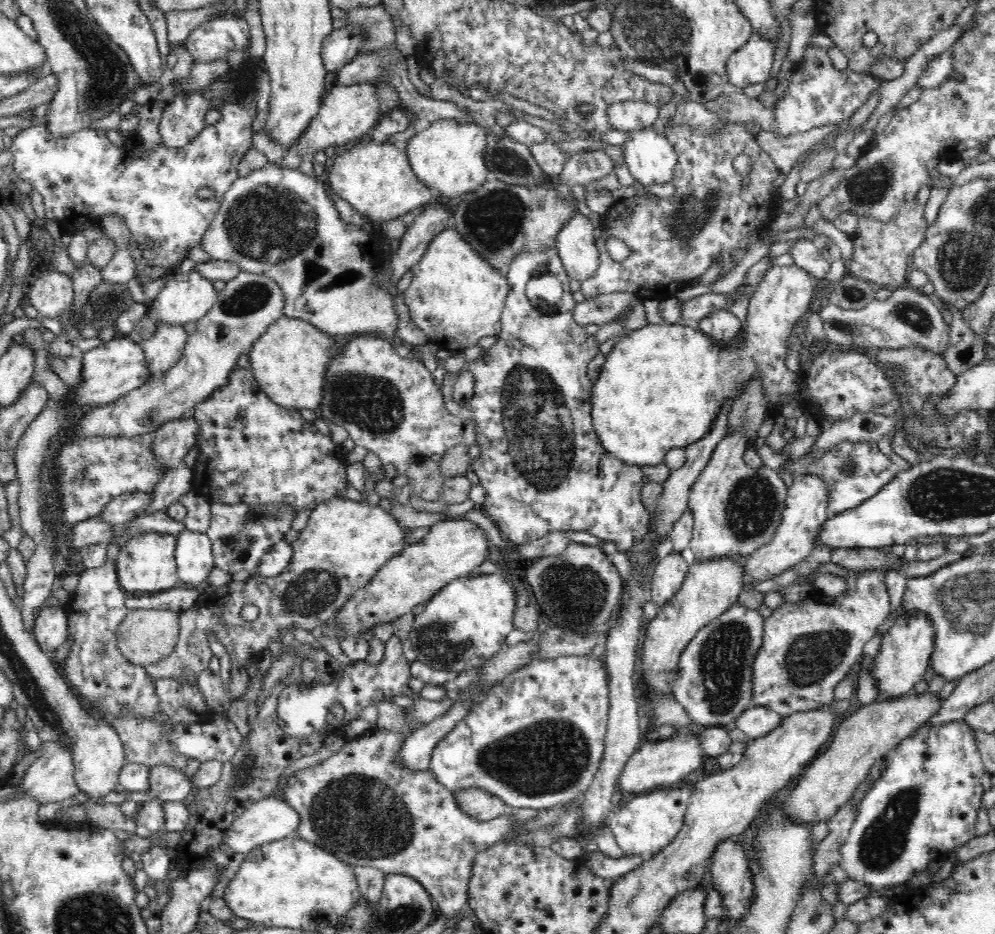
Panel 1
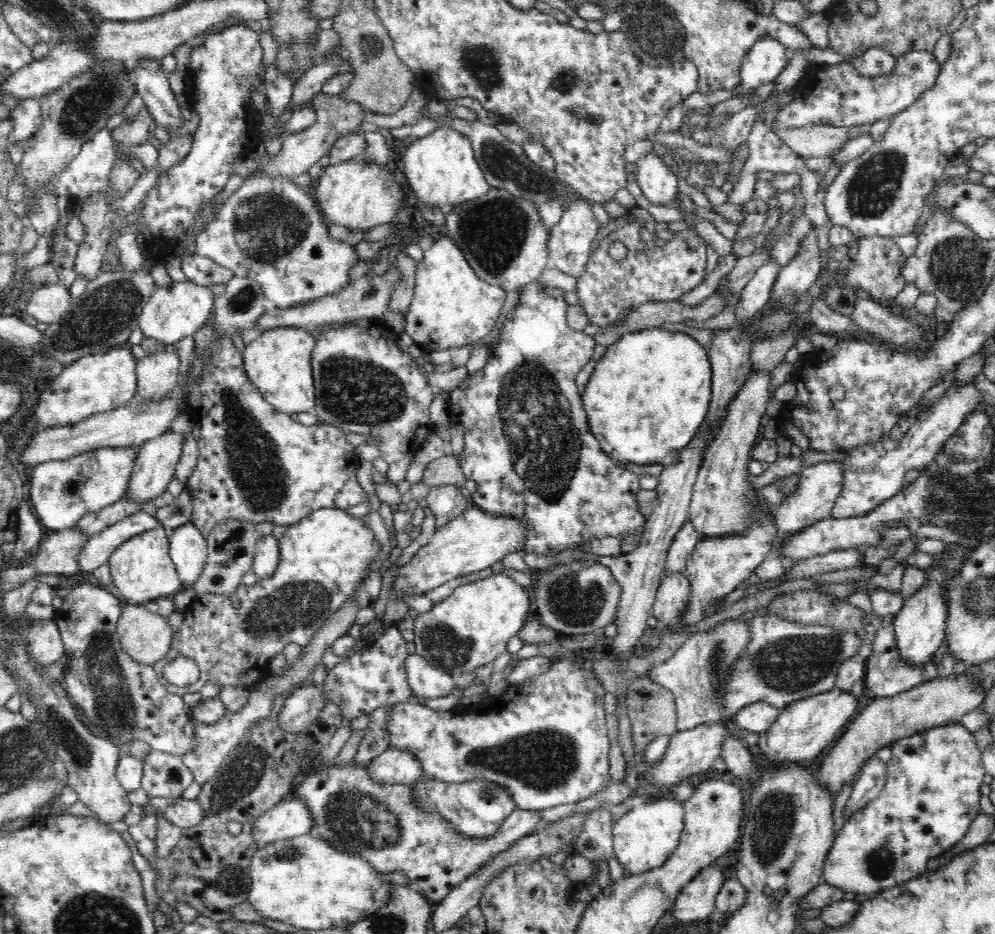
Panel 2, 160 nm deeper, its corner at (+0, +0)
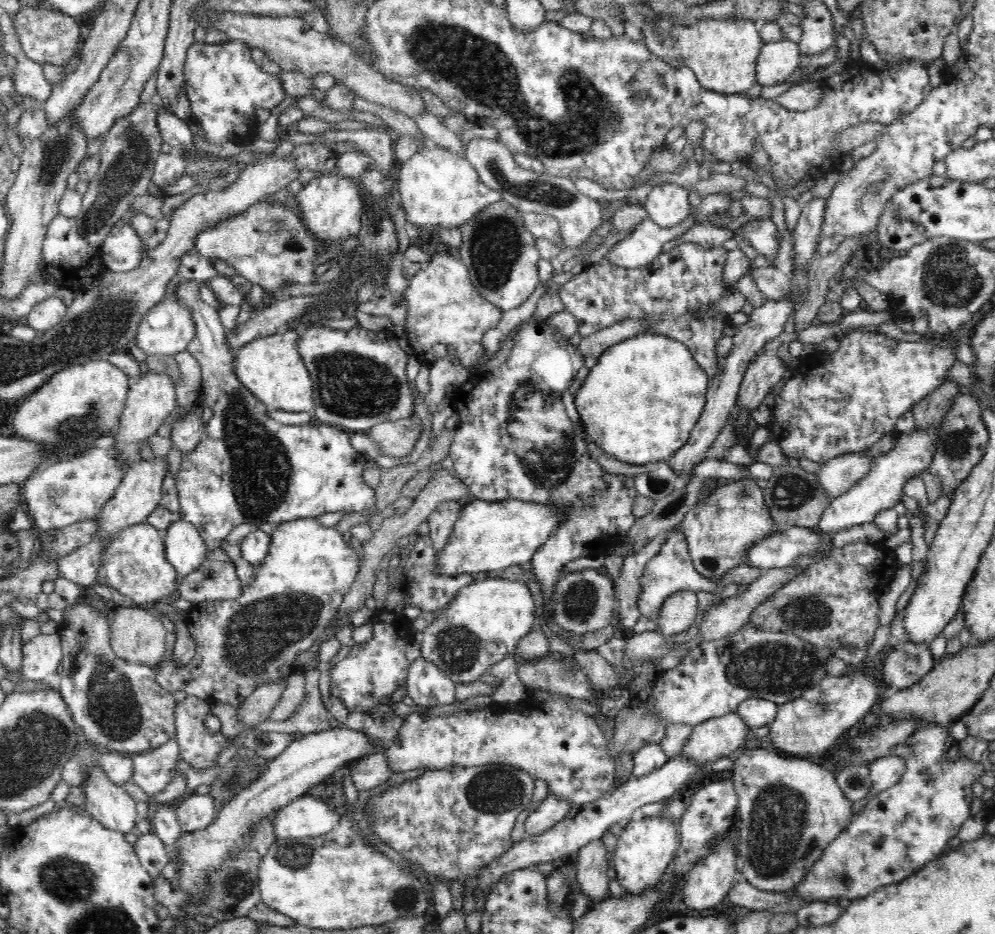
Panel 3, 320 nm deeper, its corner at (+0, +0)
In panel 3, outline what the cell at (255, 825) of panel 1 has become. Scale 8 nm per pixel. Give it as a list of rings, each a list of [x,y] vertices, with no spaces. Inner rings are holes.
[[[304,795],[280,809],[273,818],[277,838],[319,837],[339,823],[341,813],[320,797]]]

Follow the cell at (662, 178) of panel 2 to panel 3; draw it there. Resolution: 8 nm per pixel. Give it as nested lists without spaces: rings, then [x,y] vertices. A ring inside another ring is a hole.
[[[675,184],[657,185],[644,204],[647,216],[660,228],[672,228],[690,214],[688,189]]]

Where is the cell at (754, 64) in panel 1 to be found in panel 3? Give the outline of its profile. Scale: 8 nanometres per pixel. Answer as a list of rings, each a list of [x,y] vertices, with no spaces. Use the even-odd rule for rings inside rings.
[[[784,39],[781,42],[767,42],[758,56],[756,80],[763,86],[776,86],[786,82],[799,67],[800,46]]]

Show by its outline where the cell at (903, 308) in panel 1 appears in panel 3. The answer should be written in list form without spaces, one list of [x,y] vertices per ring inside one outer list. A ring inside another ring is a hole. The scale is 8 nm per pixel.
[[[788,260],[780,270],[772,266],[769,268],[754,268],[749,266],[744,275],[751,276],[758,290],[765,294],[766,298],[780,300],[780,298],[788,296],[792,268],[793,264],[790,264],[790,260]]]

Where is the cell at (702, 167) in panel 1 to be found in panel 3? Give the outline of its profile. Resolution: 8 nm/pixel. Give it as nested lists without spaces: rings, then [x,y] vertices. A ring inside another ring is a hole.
[[[691,242],[678,243],[670,251],[660,254],[650,265],[642,268],[624,268],[602,259],[596,264],[586,265],[578,276],[560,286],[559,298],[563,302],[563,310],[574,316],[574,320],[578,323],[576,333],[582,338],[623,320],[644,319],[646,328],[640,333],[652,333],[676,339],[688,347],[694,360],[707,374],[707,393],[709,393],[720,358],[716,354],[718,340],[724,336],[724,328],[732,325],[728,314],[715,312],[715,304],[730,291],[729,286],[724,285],[722,277],[727,260],[728,256],[722,248],[708,251],[702,245]]]

